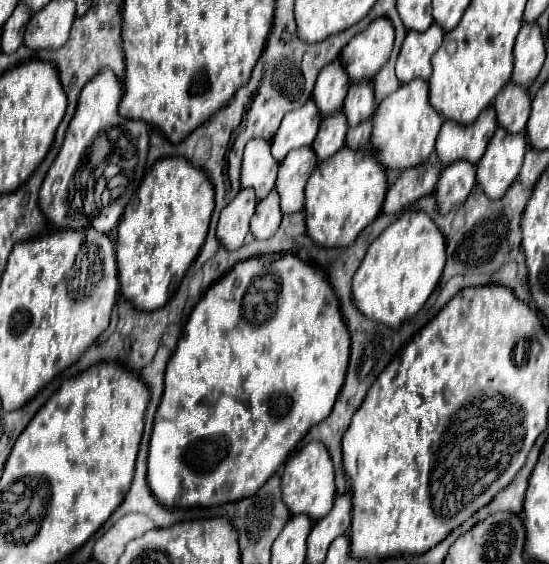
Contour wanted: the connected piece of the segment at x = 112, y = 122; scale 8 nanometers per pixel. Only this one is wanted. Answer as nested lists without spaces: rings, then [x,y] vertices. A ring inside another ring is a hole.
[[[102,69],[100,73],[96,73],[96,77],[92,77],[92,81],[88,81],[88,85],[82,89],[80,99],[78,99],[78,109],[76,109],[74,119],[70,121],[62,149],[60,149],[54,165],[50,167],[50,171],[42,183],[42,189],[40,189],[40,209],[44,211],[44,215],[50,219],[50,223],[54,227],[84,229],[84,223],[86,223],[88,227],[92,227],[100,233],[108,233],[118,225],[126,203],[138,189],[138,185],[144,177],[144,169],[146,169],[148,125],[144,125],[144,121],[128,121],[128,119],[120,117],[118,105],[122,101],[122,95],[124,95],[122,85],[110,69]],[[98,151],[104,151],[102,155],[108,163],[114,163],[120,167],[122,193],[118,197],[114,197],[108,205],[100,205],[94,213],[86,213],[86,209],[88,209],[86,207],[86,189],[90,185],[88,177],[92,171],[90,167],[94,163],[98,163],[98,159],[102,159],[96,155]]]

